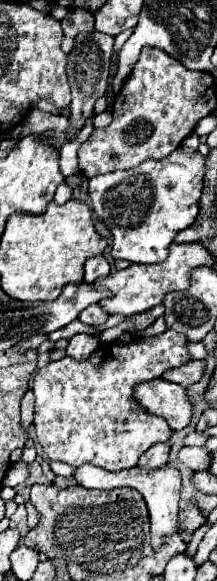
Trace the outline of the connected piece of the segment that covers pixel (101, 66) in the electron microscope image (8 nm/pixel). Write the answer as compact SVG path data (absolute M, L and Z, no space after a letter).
M99 31L93 33L81 33L75 37L77 47L69 53L67 63L67 75L71 85L71 117L69 117L69 129L67 129L67 141L75 141L85 127L89 119L95 115L95 101L107 93L107 83L111 75L111 55L113 55L113 37L103 35Z

